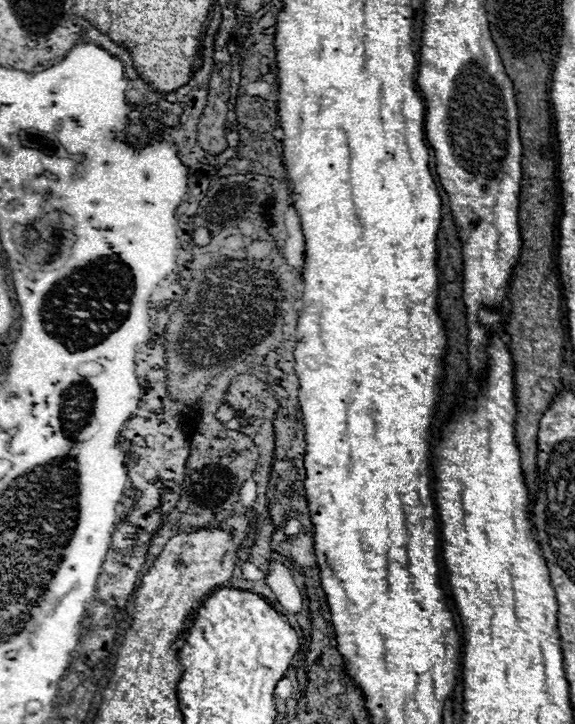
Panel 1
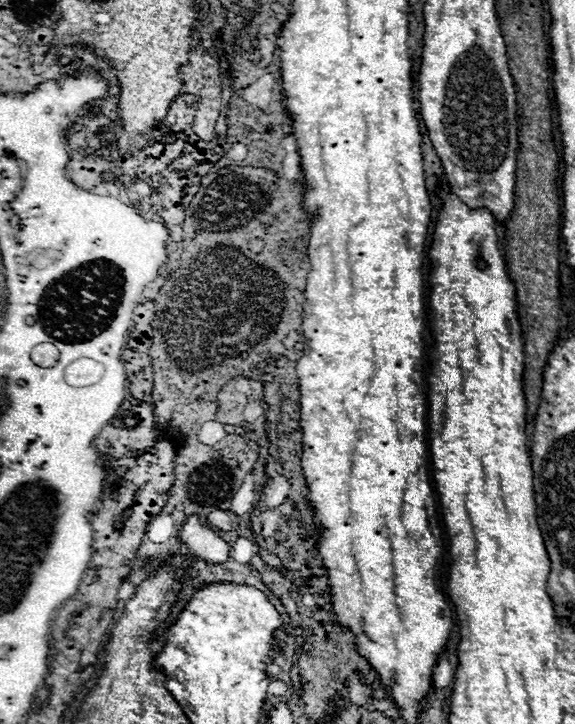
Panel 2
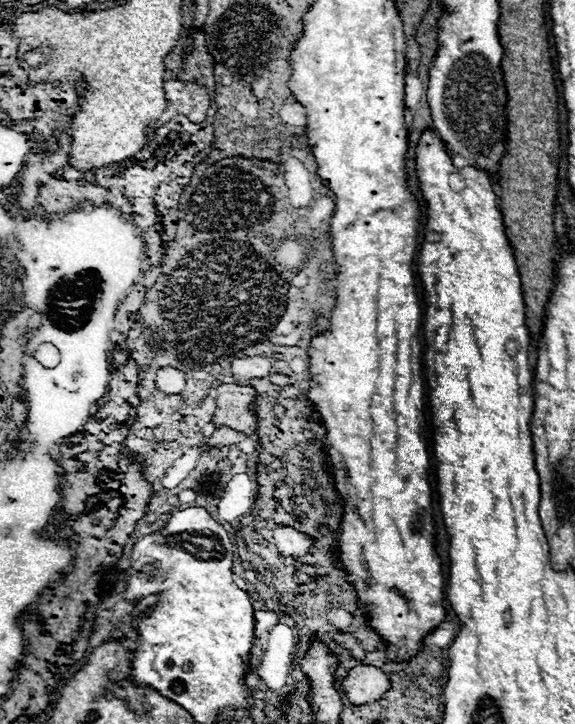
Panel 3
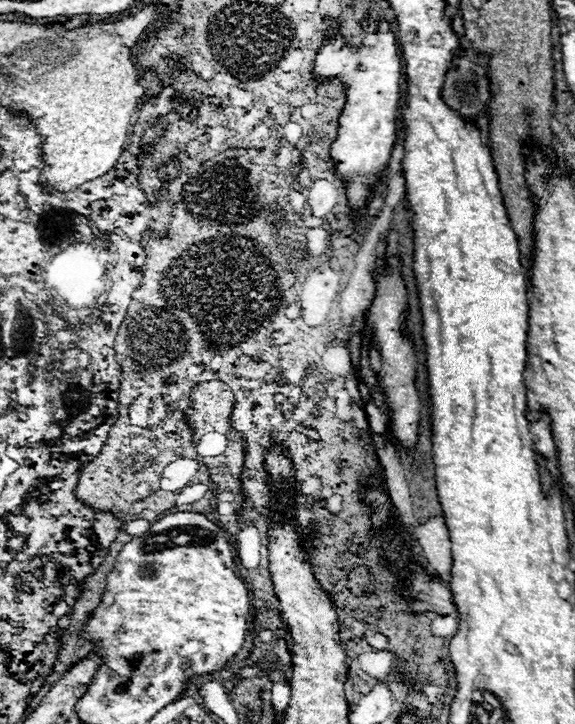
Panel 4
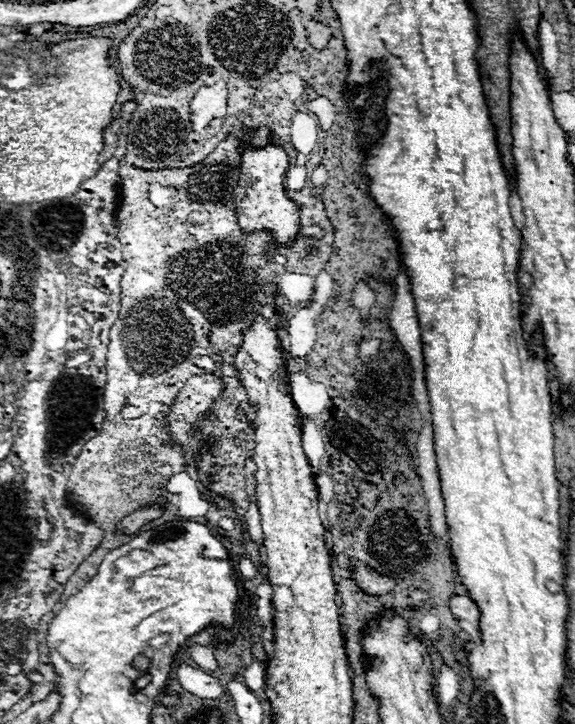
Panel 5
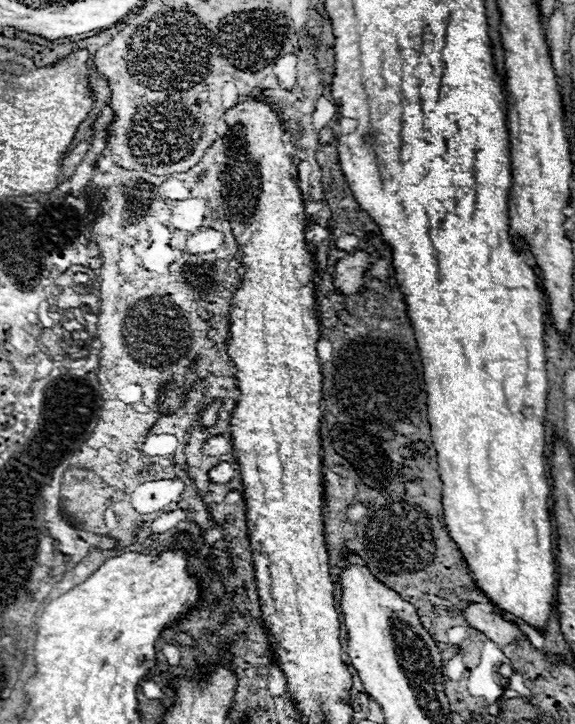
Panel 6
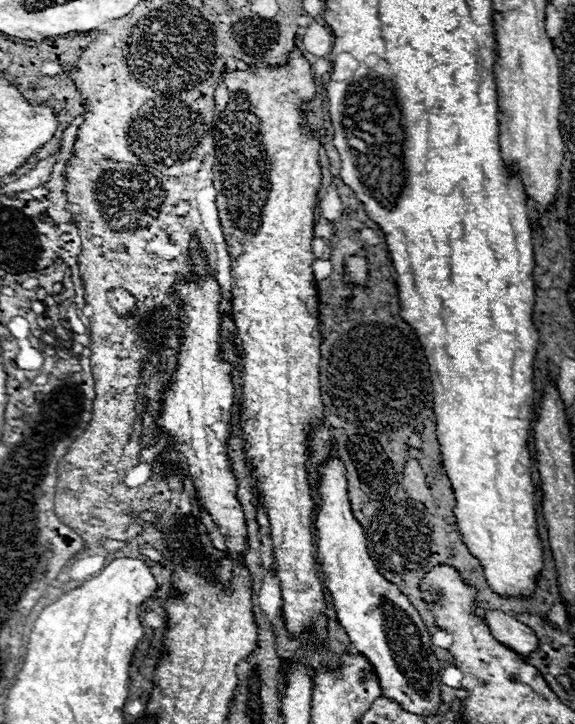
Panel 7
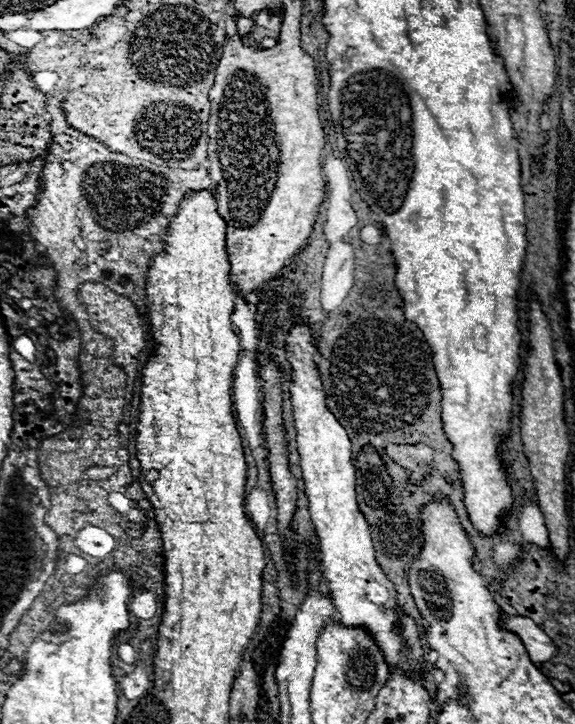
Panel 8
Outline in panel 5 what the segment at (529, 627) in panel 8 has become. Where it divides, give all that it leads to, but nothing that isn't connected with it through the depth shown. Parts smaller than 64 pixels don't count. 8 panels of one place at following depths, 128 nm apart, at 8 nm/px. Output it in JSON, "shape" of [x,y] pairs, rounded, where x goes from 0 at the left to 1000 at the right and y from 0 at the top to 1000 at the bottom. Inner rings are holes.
{"shape":[[[790,820],[779,831],[779,840],[783,845],[793,851],[793,856],[814,856],[821,862],[831,862],[831,854],[835,854],[835,845],[831,845],[831,837],[814,826],[814,823],[797,823]]]}

